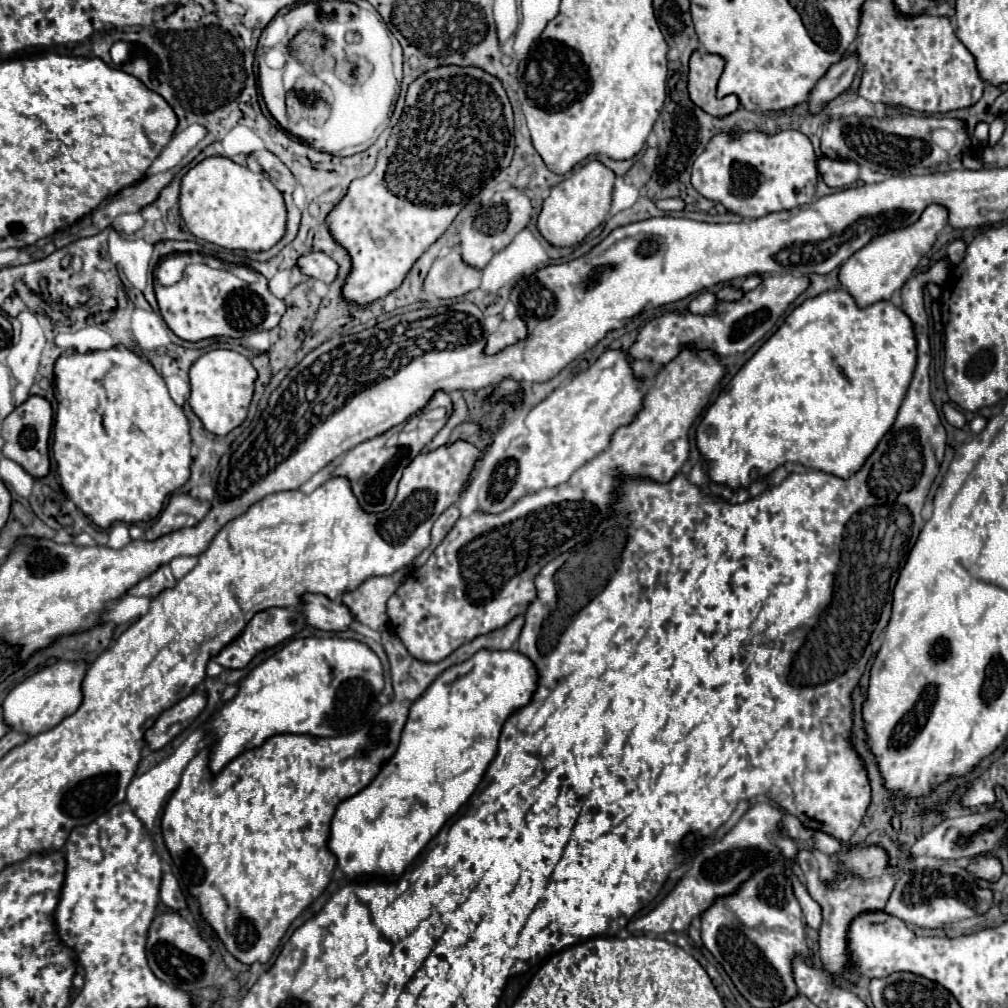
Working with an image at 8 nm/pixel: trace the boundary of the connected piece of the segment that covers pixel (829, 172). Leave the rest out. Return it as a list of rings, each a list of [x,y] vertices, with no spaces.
[[[821,157],[817,161],[817,169],[823,177],[823,181],[833,189],[843,189],[847,185],[853,185],[859,179],[859,165],[853,163],[853,159],[827,159]]]

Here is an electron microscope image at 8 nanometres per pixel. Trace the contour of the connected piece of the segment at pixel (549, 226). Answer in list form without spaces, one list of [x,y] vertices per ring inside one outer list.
[[[593,159],[571,173],[565,181],[555,185],[549,193],[549,197],[543,203],[543,209],[539,213],[539,231],[551,245],[571,247],[581,243],[595,227],[603,223],[603,219],[609,213],[611,207],[611,193],[613,193],[615,173],[605,167],[601,161]]]

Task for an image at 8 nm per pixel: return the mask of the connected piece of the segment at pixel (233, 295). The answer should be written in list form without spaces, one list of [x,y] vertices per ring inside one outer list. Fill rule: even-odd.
[[[203,263],[187,265],[183,279],[171,287],[155,283],[155,295],[165,323],[185,341],[199,341],[219,335],[231,339],[249,337],[255,331],[273,329],[285,313],[285,303],[267,289],[265,277],[249,285],[229,271],[211,269]]]

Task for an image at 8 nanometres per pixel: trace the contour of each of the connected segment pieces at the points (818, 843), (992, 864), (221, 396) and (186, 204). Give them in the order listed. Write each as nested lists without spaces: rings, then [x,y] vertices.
[[[815,831],[813,833],[813,847],[831,857],[831,855],[837,855],[841,851],[841,841],[833,839],[831,835],[825,835],[823,831]]]
[[[993,855],[977,857],[977,861],[969,865],[969,871],[975,877],[987,879],[987,881],[997,881],[1001,877],[1001,865],[999,865],[999,861]]]
[[[229,349],[207,351],[191,365],[189,379],[191,379],[189,405],[207,431],[215,435],[227,435],[231,429],[245,421],[247,407],[253,395],[253,383],[257,379],[257,371],[245,355]]]
[[[205,157],[181,179],[181,219],[189,231],[225,249],[265,251],[285,233],[285,203],[277,187],[263,175],[233,163],[227,157]]]

